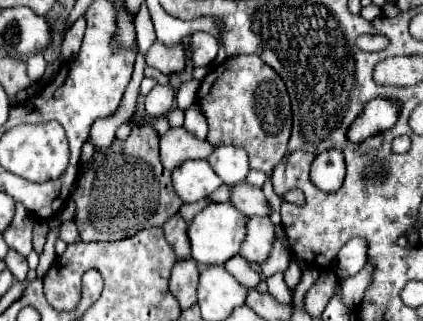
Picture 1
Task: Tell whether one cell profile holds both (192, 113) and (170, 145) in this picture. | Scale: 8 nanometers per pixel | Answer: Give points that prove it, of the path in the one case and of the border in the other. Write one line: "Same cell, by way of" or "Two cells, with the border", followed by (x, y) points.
Two cells, with the border (183, 126), (189, 133), (192, 133), (195, 137), (197, 137), (197, 139), (200, 139), (201, 141), (207, 140)

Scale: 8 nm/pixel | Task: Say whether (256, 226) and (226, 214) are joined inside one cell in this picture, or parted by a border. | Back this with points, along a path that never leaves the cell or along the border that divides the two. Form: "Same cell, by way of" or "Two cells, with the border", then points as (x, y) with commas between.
Two cells, with the border (239, 254), (243, 239), (246, 237), (246, 224), (248, 218)

